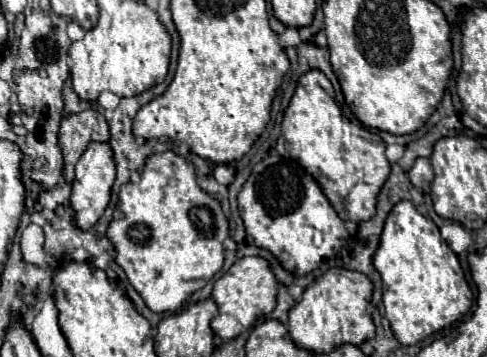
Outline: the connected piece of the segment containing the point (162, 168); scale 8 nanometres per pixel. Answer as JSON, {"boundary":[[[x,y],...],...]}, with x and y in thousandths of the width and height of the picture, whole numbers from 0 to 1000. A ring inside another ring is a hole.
{"boundary":[[[335,420],[302,443],[281,510],[248,521],[244,571],[220,655],[240,700],[240,739],[257,756],[265,790],[294,829],[298,852],[314,874],[363,874],[400,812],[413,812],[454,756],[462,734],[458,672],[470,661],[470,622],[458,599],[454,566],[405,515],[396,454],[355,420]]]}

